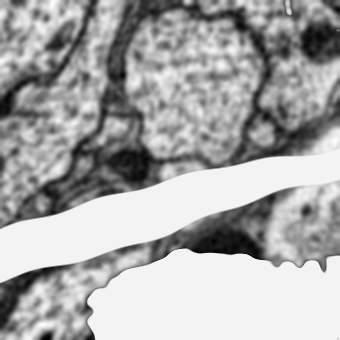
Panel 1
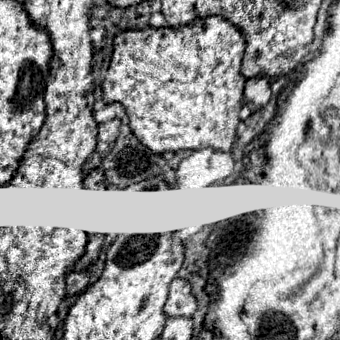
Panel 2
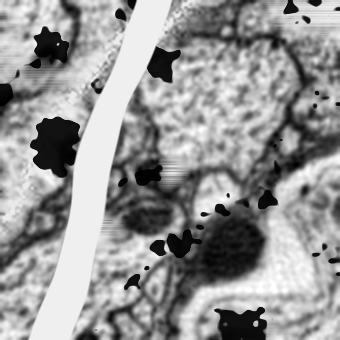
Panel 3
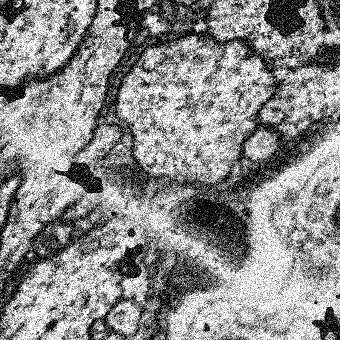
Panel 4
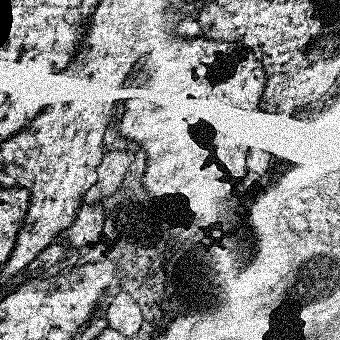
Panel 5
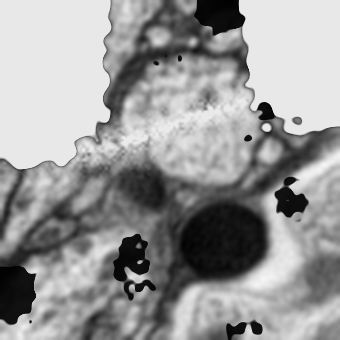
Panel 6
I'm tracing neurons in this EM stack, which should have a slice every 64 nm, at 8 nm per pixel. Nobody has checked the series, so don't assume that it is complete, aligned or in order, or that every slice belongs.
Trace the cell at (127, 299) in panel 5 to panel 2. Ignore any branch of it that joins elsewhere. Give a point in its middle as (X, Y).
(182, 301)

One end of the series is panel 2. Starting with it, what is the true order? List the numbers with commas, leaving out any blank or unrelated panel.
2, 3, 1, 4, 6, 5

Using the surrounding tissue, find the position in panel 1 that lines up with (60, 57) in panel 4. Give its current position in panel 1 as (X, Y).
(63, 49)

